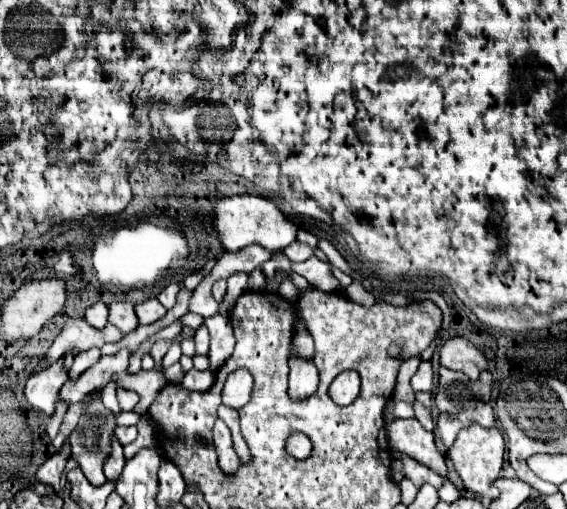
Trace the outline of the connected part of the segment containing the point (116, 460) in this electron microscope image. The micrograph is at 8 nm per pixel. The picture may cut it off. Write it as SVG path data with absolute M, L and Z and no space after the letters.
M112 439L112 453L106 457L104 461L104 475L112 481L120 475L124 467L124 455L122 455L122 445L118 443L118 439Z

